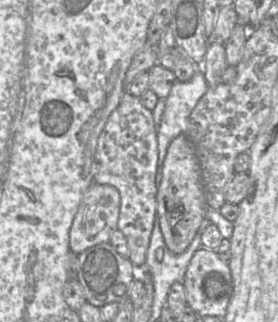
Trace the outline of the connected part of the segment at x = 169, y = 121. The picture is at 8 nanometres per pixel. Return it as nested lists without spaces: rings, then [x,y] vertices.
[[[199,69],[195,75],[187,82],[176,81],[173,85],[169,96],[165,100],[165,110],[161,122],[157,129],[157,142],[158,142],[158,165],[156,183],[159,186],[163,176],[163,165],[167,155],[167,150],[177,136],[186,133],[187,123],[189,117],[198,104],[199,100],[208,91],[209,86],[206,82],[203,71]]]

